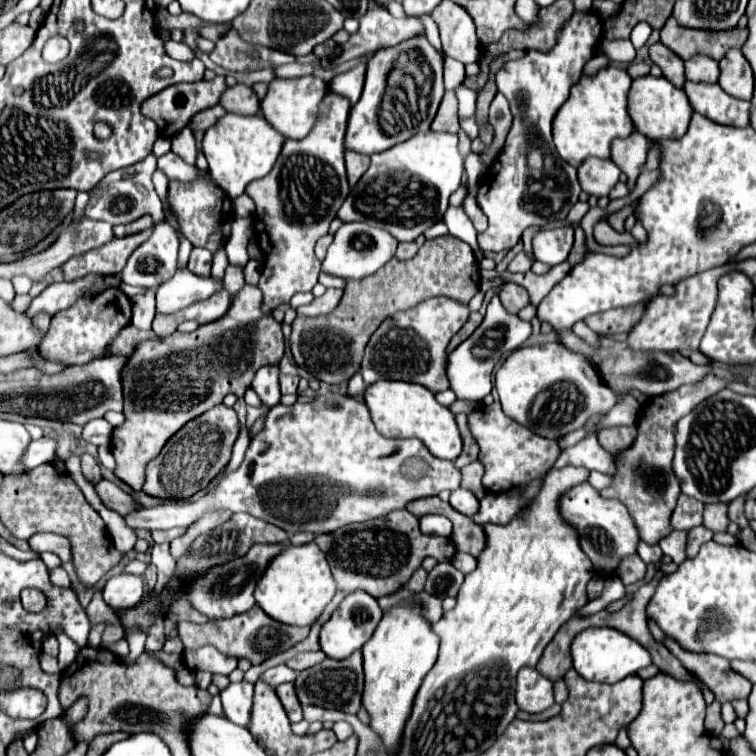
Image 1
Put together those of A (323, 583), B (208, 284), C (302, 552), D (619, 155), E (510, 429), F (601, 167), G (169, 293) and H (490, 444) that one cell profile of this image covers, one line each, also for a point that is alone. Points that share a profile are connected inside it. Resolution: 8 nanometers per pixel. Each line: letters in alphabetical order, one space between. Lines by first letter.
A C
B G
D
E H
F

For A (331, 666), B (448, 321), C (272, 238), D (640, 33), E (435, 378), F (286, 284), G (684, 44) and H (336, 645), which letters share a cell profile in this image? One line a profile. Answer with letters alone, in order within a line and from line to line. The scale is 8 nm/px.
A
B E
C F
D
G
H

